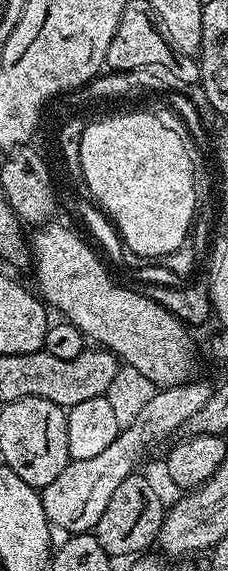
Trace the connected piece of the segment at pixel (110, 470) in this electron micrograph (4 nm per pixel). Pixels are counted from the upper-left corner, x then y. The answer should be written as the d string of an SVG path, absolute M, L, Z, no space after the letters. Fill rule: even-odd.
M191 380L185 385L167 385L161 391L152 395L152 399L141 409L140 415L131 425L119 432L112 447L106 448L102 454L92 459L71 461L48 483L48 487L41 489L44 515L50 520L55 530L63 529L63 534L89 533L97 525L100 515L104 515L104 507L108 507L108 499L116 492L116 487L124 483L131 473L139 468L138 460L153 447L157 441L172 433L177 434L204 403L208 403L212 392L212 385L206 381Z

